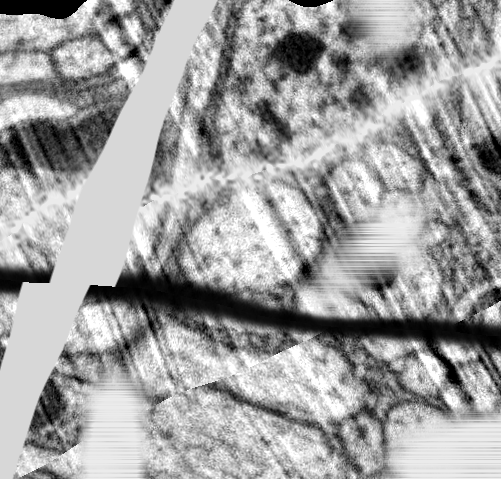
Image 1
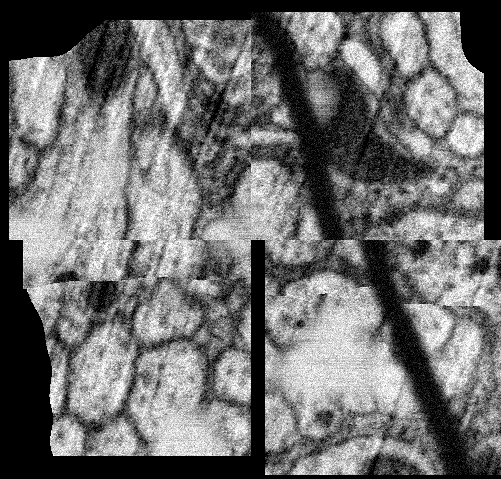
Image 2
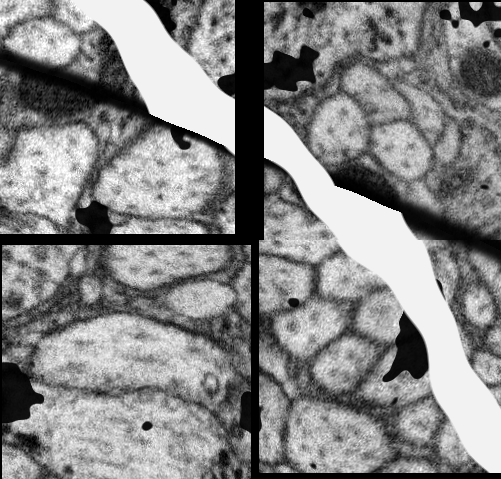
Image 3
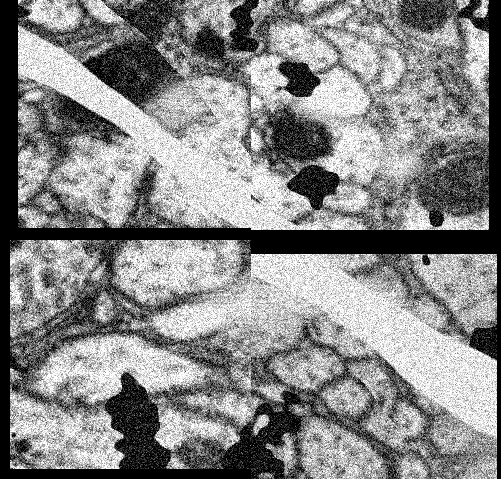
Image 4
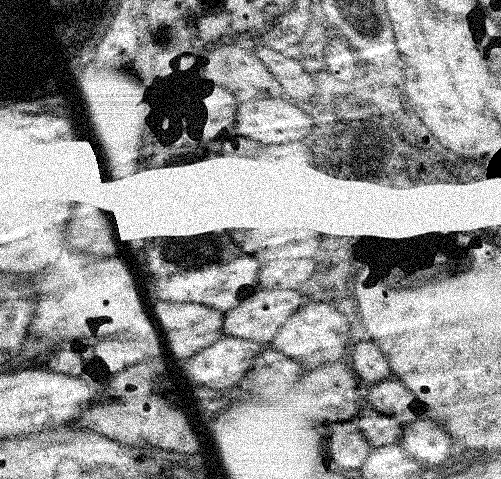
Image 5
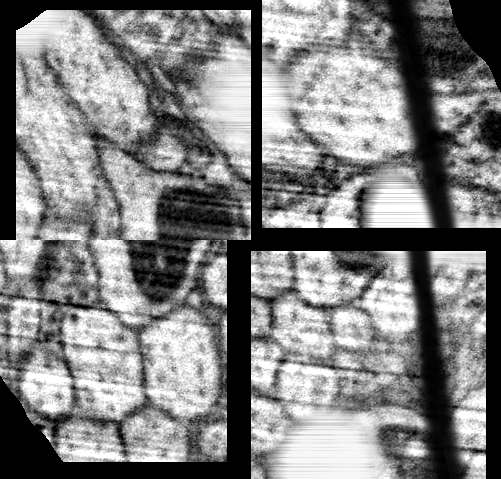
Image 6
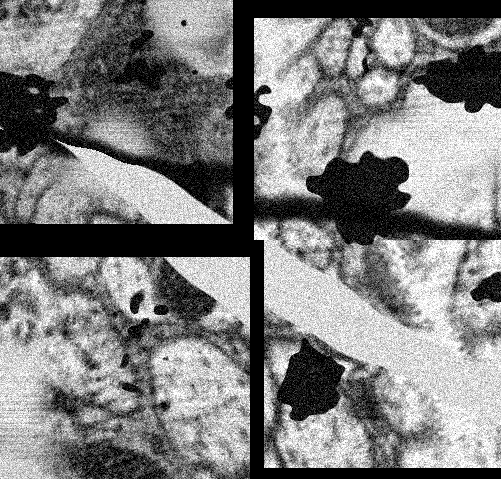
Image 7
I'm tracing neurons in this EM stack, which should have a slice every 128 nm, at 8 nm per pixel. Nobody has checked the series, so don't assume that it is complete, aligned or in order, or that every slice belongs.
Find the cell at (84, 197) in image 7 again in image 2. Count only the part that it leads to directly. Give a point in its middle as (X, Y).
(451, 368)

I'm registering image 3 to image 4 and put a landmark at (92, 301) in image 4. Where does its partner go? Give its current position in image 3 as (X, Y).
(73, 290)

